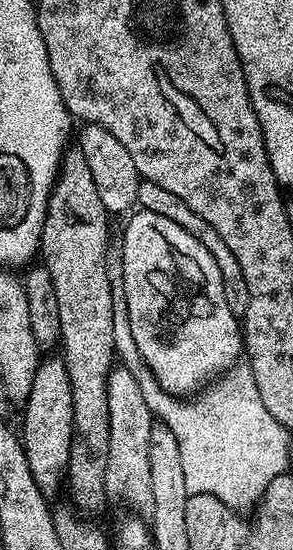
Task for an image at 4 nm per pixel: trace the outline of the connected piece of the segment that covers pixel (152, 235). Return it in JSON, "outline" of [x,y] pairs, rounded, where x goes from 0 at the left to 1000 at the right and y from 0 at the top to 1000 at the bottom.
{"outline":[[[464,382],[433,395],[437,409],[423,415],[423,438],[410,444],[403,467],[413,476],[416,509],[427,513],[427,538],[416,544],[440,565],[444,598],[457,615],[461,645],[491,653],[491,662],[532,682],[532,691],[587,720],[601,724],[642,724],[672,709],[693,707],[700,700],[737,689],[741,684],[778,675],[795,662],[809,660],[826,647],[826,589],[792,569],[785,556],[771,556],[771,527],[758,527],[758,498],[744,493],[744,476],[730,476],[730,462],[662,433],[608,404],[580,404],[580,396],[553,396],[553,389]]]}

